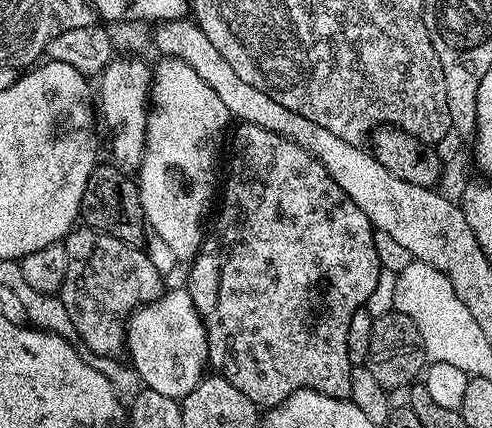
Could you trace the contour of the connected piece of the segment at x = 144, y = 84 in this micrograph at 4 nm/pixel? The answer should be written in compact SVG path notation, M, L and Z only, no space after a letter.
M117 55L99 74L99 117L103 129L109 132L109 153L112 164L130 175L141 167L145 150L145 132L149 114L149 90L153 87L153 71L150 62L141 61L137 55Z

